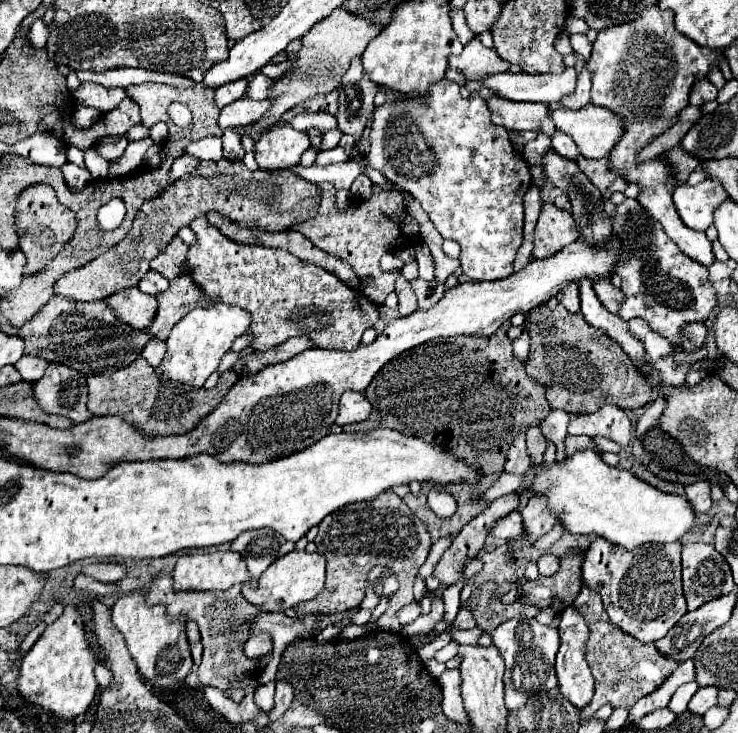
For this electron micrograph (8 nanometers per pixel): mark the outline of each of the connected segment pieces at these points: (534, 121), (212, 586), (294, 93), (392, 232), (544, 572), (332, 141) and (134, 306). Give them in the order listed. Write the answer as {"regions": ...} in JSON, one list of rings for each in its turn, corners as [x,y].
{"regions":[[[[489,98],[491,122],[499,124],[507,130],[533,130],[533,132],[553,132],[553,122],[549,120],[551,106],[547,104],[531,104],[531,102],[513,102],[503,98]]],[[[237,552],[185,554],[177,560],[173,570],[173,590],[177,592],[227,590],[243,582],[255,586],[255,580]]],[[[343,6],[335,8],[327,18],[323,18],[303,36],[303,48],[299,56],[291,56],[291,60],[295,60],[297,64],[297,70],[281,80],[275,80],[273,90],[269,94],[269,98],[273,98],[273,104],[267,110],[267,114],[255,124],[255,128],[263,128],[267,124],[277,122],[285,110],[305,102],[307,98],[337,90],[341,86],[345,70],[349,70],[351,60],[363,54],[369,40],[375,38],[381,32],[381,28],[383,26],[377,26],[377,22],[365,22],[365,18],[349,14],[349,10],[345,10]]],[[[325,182],[319,188],[321,188],[323,200],[317,210],[317,216],[309,218],[303,224],[293,226],[293,230],[307,236],[313,242],[313,246],[347,262],[355,270],[357,278],[363,280],[371,276],[373,282],[367,286],[361,286],[361,292],[375,304],[383,304],[385,296],[393,292],[399,270],[391,270],[391,272],[381,270],[379,266],[381,252],[389,252],[401,244],[407,244],[411,236],[419,232],[417,220],[413,220],[403,206],[403,194],[399,194],[397,190],[381,190],[379,186],[373,186],[373,194],[369,200],[355,202],[351,210],[343,212],[343,210],[337,210],[335,206],[335,186],[329,186],[329,182]]],[[[543,554],[537,560],[537,566],[539,566],[541,576],[551,576],[551,574],[555,574],[559,570],[559,558],[553,556],[553,554]]],[[[335,128],[335,130],[327,130],[327,132],[323,134],[323,140],[317,152],[321,150],[329,150],[329,148],[335,148],[335,146],[339,144],[341,136],[343,136],[343,132],[341,132],[339,128]]],[[[137,288],[117,290],[117,294],[111,294],[109,298],[105,298],[105,302],[113,310],[113,314],[117,314],[117,318],[137,330],[149,326],[157,312],[155,296],[143,294]]]]}

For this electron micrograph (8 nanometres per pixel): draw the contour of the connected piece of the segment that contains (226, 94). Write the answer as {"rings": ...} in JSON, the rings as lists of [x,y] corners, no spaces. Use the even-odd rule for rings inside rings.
{"rings":[[[245,78],[235,80],[235,82],[229,82],[225,86],[219,86],[215,90],[215,102],[217,102],[217,106],[223,108],[223,106],[239,100],[245,94],[245,88],[247,88],[247,80]]]}

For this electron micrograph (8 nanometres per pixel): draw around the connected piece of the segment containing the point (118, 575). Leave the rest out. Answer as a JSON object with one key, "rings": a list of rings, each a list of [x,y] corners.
{"rings":[[[99,562],[85,566],[83,574],[89,574],[99,582],[119,582],[127,574],[127,566],[115,562]]]}

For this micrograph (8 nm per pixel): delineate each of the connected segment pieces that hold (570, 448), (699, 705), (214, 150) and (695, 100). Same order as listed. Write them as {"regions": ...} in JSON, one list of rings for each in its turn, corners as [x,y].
{"regions":[[[[567,436],[565,438],[565,452],[567,454],[573,454],[577,450],[585,450],[589,448],[589,444],[593,444],[593,440],[585,438],[585,436]]],[[[705,686],[695,692],[695,696],[689,702],[689,712],[693,714],[705,714],[709,708],[717,704],[717,688],[715,686]]],[[[205,136],[197,142],[191,142],[189,148],[183,150],[183,154],[189,154],[197,160],[219,160],[223,156],[221,136]]],[[[701,78],[691,86],[691,94],[689,94],[689,104],[693,106],[701,106],[705,102],[711,102],[717,98],[717,88],[707,80]]]]}

